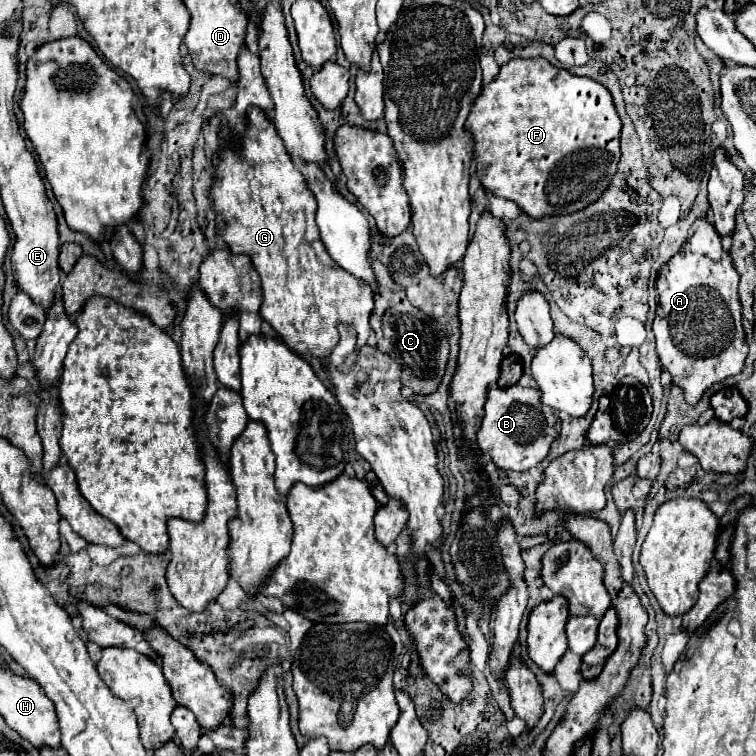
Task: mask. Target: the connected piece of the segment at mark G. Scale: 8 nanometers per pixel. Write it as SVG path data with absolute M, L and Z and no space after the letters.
M250 108L248 110L248 130L244 132L242 136L242 148L240 152L234 152L234 150L224 150L220 152L220 162L216 166L216 172L214 172L214 184L212 184L212 206L214 210L218 212L218 220L224 222L224 228L220 228L220 236L224 238L224 242L228 244L230 252L232 254L248 254L252 258L252 264L260 276L260 282L262 282L262 292L264 292L264 302L262 302L262 308L260 308L260 314L262 318L280 334L280 338L286 342L286 346L290 350L294 350L296 354L300 356L312 356L312 358L318 358L324 366L328 364L328 358L332 354L332 350L336 348L336 342L340 340L340 330L338 330L338 324L344 324L348 328L352 328L356 332L356 340L358 340L358 348L356 352L368 344L368 338L372 334L372 326L370 326L370 316L372 316L372 310L374 310L374 292L372 292L372 286L368 286L368 282L354 277L349 272L342 269L328 254L325 246L320 246L320 234L316 234L316 222L314 222L314 214L316 214L316 200L312 198L312 192L308 190L306 186L306 180L300 172L300 168L292 162L290 154L286 152L284 148L284 142L280 140L280 136L276 134L276 128L274 124L262 114L260 108Z

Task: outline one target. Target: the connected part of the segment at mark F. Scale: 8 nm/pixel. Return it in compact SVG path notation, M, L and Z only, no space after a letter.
M514 58L482 88L466 128L474 134L476 172L484 188L512 200L532 218L568 216L588 208L610 186L620 162L622 122L606 86L552 66L546 58Z

